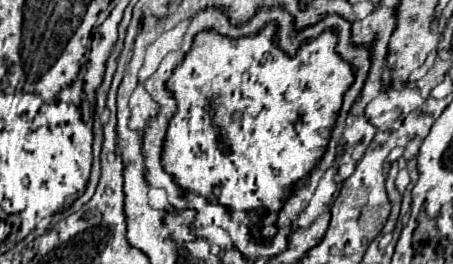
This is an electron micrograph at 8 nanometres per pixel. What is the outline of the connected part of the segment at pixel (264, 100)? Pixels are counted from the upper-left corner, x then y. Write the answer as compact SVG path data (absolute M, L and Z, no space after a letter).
M269 23L269 25L261 27L255 35L247 35L247 37L239 37L239 39L219 35L217 31L199 31L195 35L195 39L193 39L193 47L185 53L181 65L177 65L173 69L169 81L165 83L167 91L171 91L173 99L177 101L177 109L175 109L175 115L169 119L167 133L165 133L165 139L163 139L163 145L161 145L161 165L163 165L163 171L173 177L175 185L181 187L185 195L189 195L189 193L201 195L209 203L219 203L225 209L229 209L231 213L233 211L243 211L243 213L259 211L261 213L261 217L259 217L261 229L255 233L255 237L259 237L261 241L271 241L275 237L275 233L277 233L277 225L275 225L277 223L277 215L283 209L283 205L285 205L285 201L287 201L287 197L291 193L293 183L307 179L311 175L311 171L319 165L323 153L327 151L327 145L329 145L335 121L339 117L339 111L341 111L341 105L343 105L343 95L345 95L345 91L355 81L353 65L349 61L343 61L343 57L335 51L335 47L339 43L335 27L323 31L319 37L305 39L305 43L297 49L295 57L289 57L285 51L281 51L277 47L275 35L277 35L277 23Z

